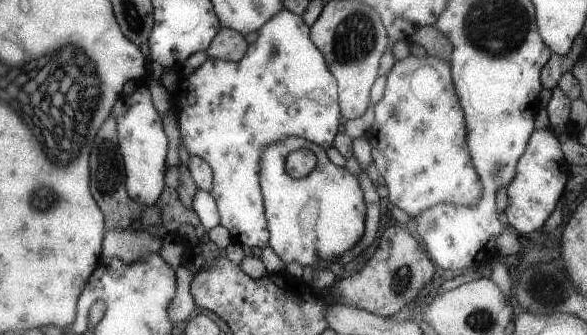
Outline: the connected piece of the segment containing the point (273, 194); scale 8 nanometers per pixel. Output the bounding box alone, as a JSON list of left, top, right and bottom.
[260,137,366,268]

